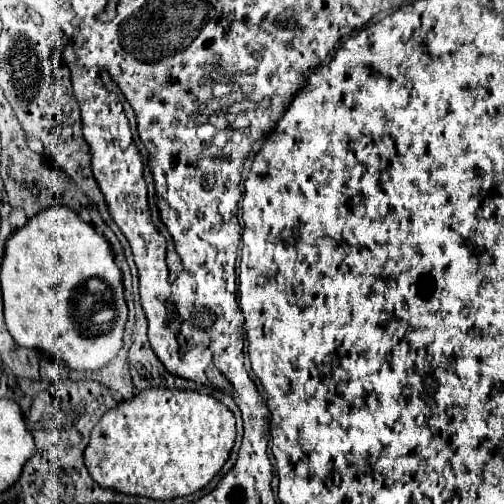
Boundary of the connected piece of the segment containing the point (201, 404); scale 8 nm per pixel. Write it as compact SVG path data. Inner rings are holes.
M149 388L121 402L117 408L105 412L103 420L93 430L91 442L85 448L85 466L89 476L101 484L125 494L139 494L155 500L173 500L189 496L205 488L213 476L223 468L235 444L233 412L213 396L193 390L161 390Z

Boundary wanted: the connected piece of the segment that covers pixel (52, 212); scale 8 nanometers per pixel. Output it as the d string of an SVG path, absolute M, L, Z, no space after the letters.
M51 206L15 230L5 240L5 254L1 262L1 288L5 302L5 324L9 334L23 348L35 348L65 360L73 370L97 370L105 366L121 348L123 328L127 322L127 302L123 296L121 270L115 264L109 242L85 224L67 206Z

